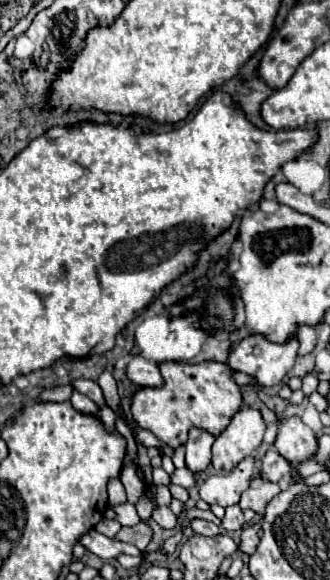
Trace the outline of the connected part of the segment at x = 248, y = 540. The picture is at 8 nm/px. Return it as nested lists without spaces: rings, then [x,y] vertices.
[[[262,519],[256,521],[256,523],[250,523],[250,525],[244,525],[244,527],[242,527],[242,533],[240,533],[240,545],[238,545],[238,549],[240,549],[242,553],[252,555],[252,553],[256,551],[258,539],[260,539],[260,537],[258,537],[260,527],[262,527]]]

